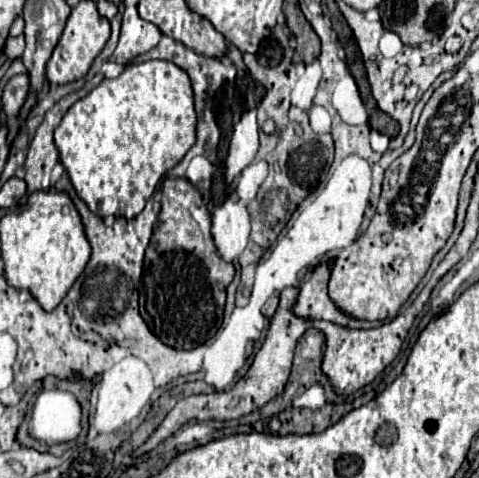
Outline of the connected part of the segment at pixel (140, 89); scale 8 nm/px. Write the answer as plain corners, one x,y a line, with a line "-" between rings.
170,61
126,65
126,69
116,79
104,79
84,99
76,101
54,131
54,145
60,153
60,163
64,165
70,183
88,209
102,219
136,217
154,193
160,177
182,161
194,141
196,111
190,79

